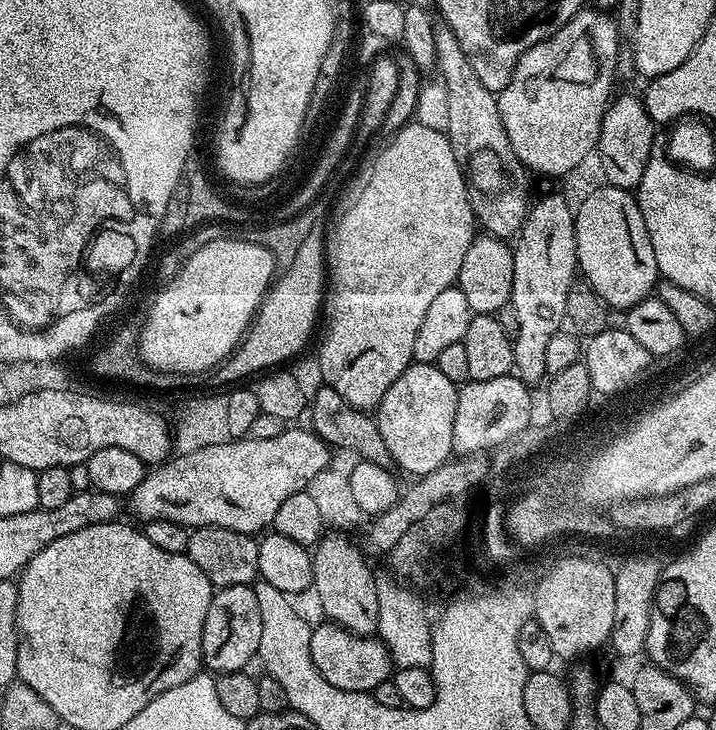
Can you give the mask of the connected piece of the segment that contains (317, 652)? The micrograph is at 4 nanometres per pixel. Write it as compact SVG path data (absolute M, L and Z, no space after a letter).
M321 622L313 627L310 658L314 658L318 674L322 674L322 678L326 678L330 686L338 686L338 690L347 692L371 693L372 689L389 679L394 668L392 657L388 655L388 648L383 640L375 635L355 636L353 632L331 622Z

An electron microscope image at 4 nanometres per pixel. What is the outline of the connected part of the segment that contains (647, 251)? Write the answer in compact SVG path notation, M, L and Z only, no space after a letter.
M605 186L595 190L574 215L579 271L609 309L627 310L649 299L657 287L658 273L654 246L650 246L650 234L635 195L627 188Z

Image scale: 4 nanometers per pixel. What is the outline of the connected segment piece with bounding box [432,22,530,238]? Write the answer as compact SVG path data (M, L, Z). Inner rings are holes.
M443 22L433 23L435 71L445 86L447 97L447 131L454 158L464 169L464 178L472 199L472 213L479 227L487 235L512 238L519 233L528 217L528 176L524 163L514 154L506 126L502 126L502 114L496 105L497 93L488 92L482 86L466 50L458 43L454 30Z

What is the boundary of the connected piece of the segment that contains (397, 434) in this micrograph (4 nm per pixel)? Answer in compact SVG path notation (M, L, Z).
M409 364L399 378L386 390L382 402L374 409L374 419L382 438L386 441L386 450L390 450L392 463L404 472L413 472L419 478L438 470L453 455L452 439L454 438L454 410L458 386L442 374L435 364Z

